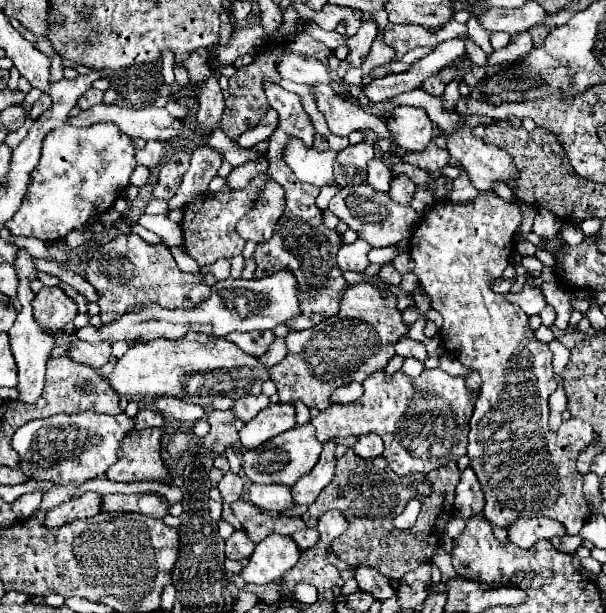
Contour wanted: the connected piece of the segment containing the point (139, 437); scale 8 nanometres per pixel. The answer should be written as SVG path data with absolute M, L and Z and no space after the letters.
M143 429L125 435L119 447L119 459L109 467L105 477L119 483L171 481L173 477L161 459L161 435L163 429Z

